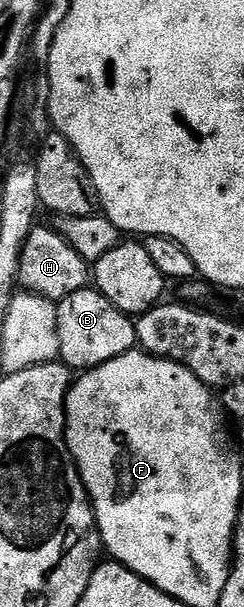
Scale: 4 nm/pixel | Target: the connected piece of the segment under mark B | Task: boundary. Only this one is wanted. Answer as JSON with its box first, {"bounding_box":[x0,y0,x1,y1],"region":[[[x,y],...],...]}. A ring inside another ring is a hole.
{"bounding_box":[57,287,138,370],"region":[[[93,287],[82,288],[76,294],[57,301],[58,355],[61,363],[71,370],[89,370],[126,352],[135,351],[138,339],[135,321],[116,310]]]}

